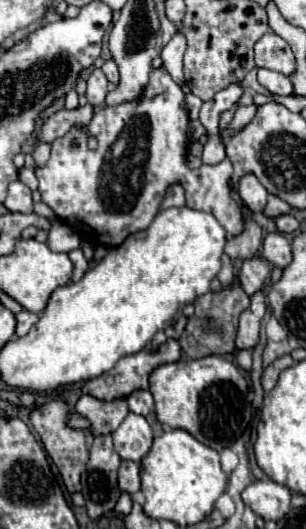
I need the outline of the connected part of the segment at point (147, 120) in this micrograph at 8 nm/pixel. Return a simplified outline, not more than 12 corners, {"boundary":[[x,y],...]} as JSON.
{"boundary":[[185,94],[95,112],[35,168],[41,200],[95,246],[149,228],[165,190],[245,228],[231,160],[187,168]]}

